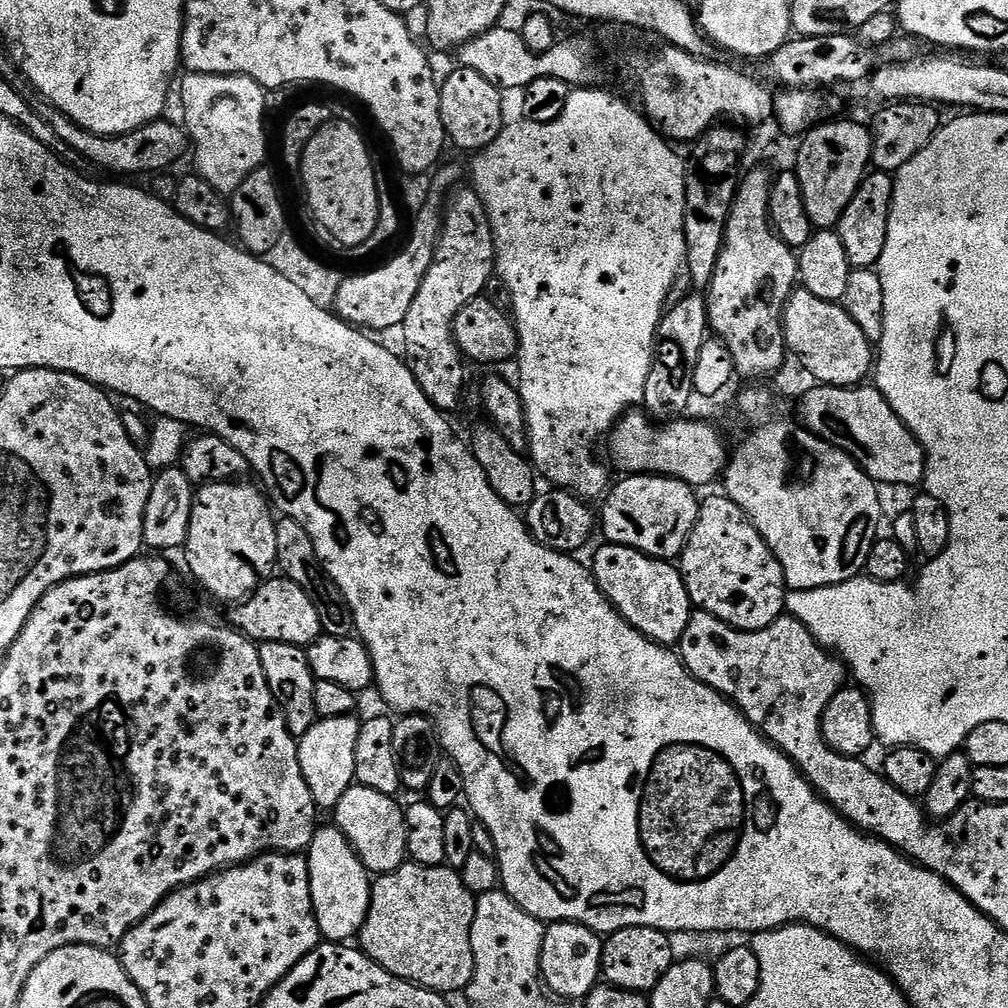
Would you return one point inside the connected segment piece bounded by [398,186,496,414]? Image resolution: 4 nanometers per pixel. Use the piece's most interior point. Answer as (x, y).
(465, 258)

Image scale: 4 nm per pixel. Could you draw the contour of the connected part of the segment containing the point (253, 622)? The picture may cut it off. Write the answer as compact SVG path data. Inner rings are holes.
M287 578L276 579L265 580L247 600L237 603L231 623L249 640L260 644L286 642L307 646L314 643L322 635L321 609L310 598L310 594L298 586L298 582Z

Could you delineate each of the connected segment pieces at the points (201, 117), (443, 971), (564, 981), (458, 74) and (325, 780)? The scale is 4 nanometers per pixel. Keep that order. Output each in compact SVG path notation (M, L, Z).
M188 72L180 84L180 104L184 107L183 127L190 141L191 151L196 151L196 168L203 183L214 186L221 194L231 194L258 169L265 167L268 156L268 136L264 133L265 89L249 76L215 76Z
M406 862L398 870L377 875L372 880L372 897L366 922L360 928L359 947L390 974L435 992L463 993L472 982L474 950L470 934L474 926L476 897L462 882L459 871L451 866L431 868Z
M568 920L549 923L544 930L540 955L540 975L545 989L561 1000L583 1001L601 983L600 959L603 949L604 940L586 926L571 924Z
M457 67L455 71L440 84L440 117L444 135L462 151L475 154L490 146L504 129L506 117L504 104L500 101L502 92L474 70Z
M355 715L317 719L316 724L299 737L298 762L302 766L302 778L306 778L306 786L310 786L317 809L335 809L338 798L342 798L355 781L354 750L358 750L361 725L361 721L356 719Z

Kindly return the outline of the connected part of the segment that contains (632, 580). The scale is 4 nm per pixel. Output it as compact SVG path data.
M604 542L601 545L601 548L592 556L590 571L592 577L596 579L596 585L604 593L604 597L612 603L612 607L620 613L620 617L625 622L632 628L637 628L649 640L665 646L679 645L682 634L694 615L694 605L684 585L684 577L681 576L679 567L666 560L655 560L652 556L647 556L621 544Z

